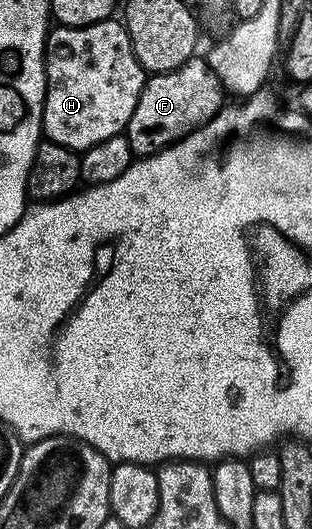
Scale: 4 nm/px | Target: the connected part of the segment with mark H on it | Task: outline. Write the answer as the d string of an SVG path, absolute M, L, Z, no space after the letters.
M109 18L102 22L94 22L85 28L66 28L56 26L49 31L48 43L44 45L44 78L46 87L44 90L44 127L43 135L49 140L58 142L58 146L66 146L77 154L82 154L88 148L92 148L98 142L106 142L106 138L114 138L121 135L127 129L130 122L130 114L134 114L134 106L138 106L138 98L144 89L146 73L132 49L132 43L128 37L128 31L124 29L119 19Z

